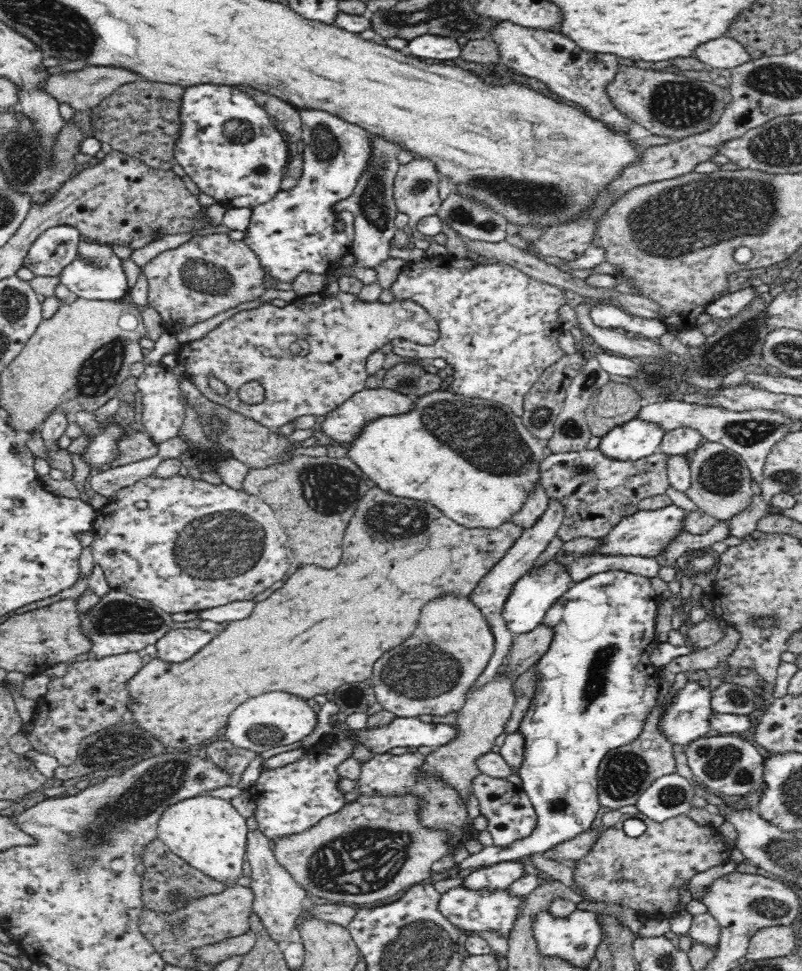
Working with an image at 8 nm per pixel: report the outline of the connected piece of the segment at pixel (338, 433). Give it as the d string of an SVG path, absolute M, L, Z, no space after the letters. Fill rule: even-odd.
M382 385L373 389L364 387L362 391L358 391L354 396L339 404L334 410L325 414L322 422L320 422L319 432L326 438L336 442L350 442L354 437L357 437L359 430L368 421L382 418L386 415L401 415L410 411L412 407L413 402L408 395L394 392Z

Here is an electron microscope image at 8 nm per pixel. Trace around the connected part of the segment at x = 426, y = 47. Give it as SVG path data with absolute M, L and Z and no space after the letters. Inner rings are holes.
M423 34L408 41L408 50L416 54L418 58L428 60L452 60L460 56L461 46L456 39L436 36L434 34Z

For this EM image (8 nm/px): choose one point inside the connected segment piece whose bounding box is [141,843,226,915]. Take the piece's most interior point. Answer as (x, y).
(169, 884)

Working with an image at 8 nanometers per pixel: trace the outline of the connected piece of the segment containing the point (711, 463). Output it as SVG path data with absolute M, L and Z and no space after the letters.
M704 440L689 455L691 470L690 486L683 492L696 506L706 514L718 520L728 520L746 510L752 504L752 478L746 463L739 454L718 444Z

